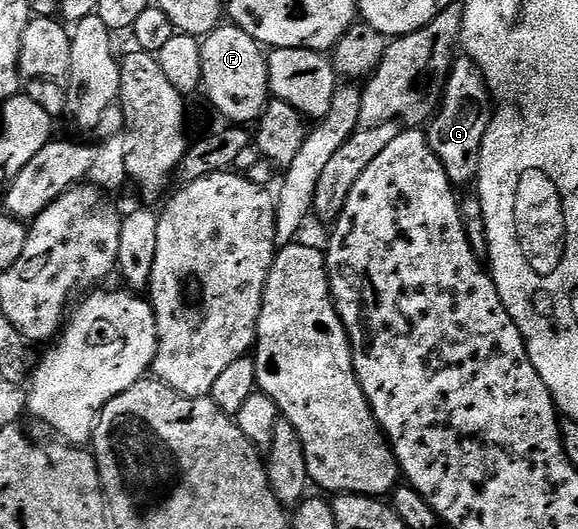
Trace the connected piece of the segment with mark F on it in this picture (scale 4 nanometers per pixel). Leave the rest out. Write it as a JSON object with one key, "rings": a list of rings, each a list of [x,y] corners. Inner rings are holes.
{"rings":[[[228,22],[214,29],[208,36],[203,37],[200,54],[200,82],[203,95],[208,95],[209,102],[225,116],[223,119],[228,122],[248,122],[244,120],[250,119],[251,116],[252,119],[259,117],[270,96],[268,91],[268,65],[261,45],[257,44],[254,38],[250,38],[250,34],[246,34],[235,24]]]}

